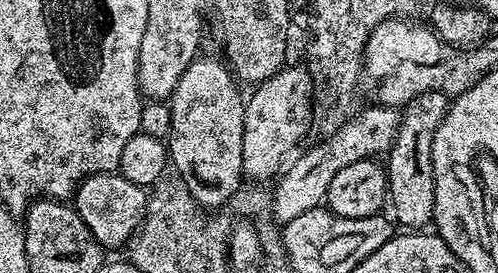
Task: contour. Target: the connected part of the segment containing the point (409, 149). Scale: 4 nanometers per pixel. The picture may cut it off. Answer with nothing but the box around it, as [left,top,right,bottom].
[385,91,449,232]

